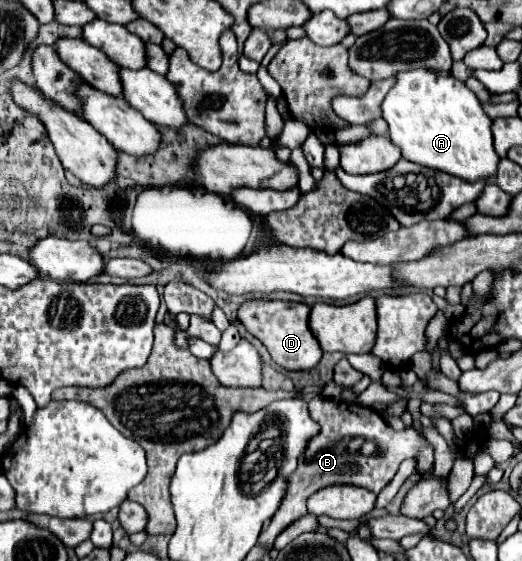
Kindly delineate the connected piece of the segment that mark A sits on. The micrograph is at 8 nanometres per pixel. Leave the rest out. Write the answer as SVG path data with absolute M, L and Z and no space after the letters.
M428 68L398 72L394 80L396 84L392 86L392 90L382 102L382 118L390 126L392 144L402 148L402 156L406 160L434 168L434 170L444 170L452 176L458 176L470 182L476 182L478 178L490 178L496 174L496 166L500 158L492 146L492 132L490 132L492 120L482 110L482 104L476 98L476 94L464 82L460 82L450 74L440 74Z

